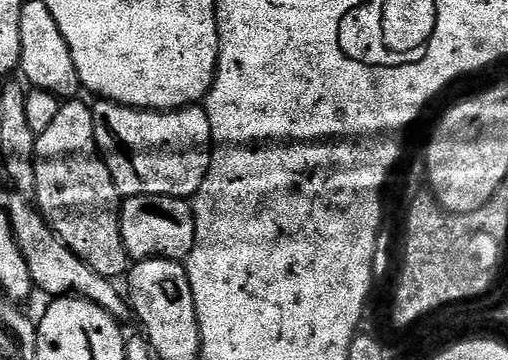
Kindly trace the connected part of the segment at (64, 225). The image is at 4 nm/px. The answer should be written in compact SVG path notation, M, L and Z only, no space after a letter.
M82 98L67 99L48 130L37 133L34 196L52 231L96 274L117 281L127 275L132 261L122 241L118 187L98 150L93 113Z

